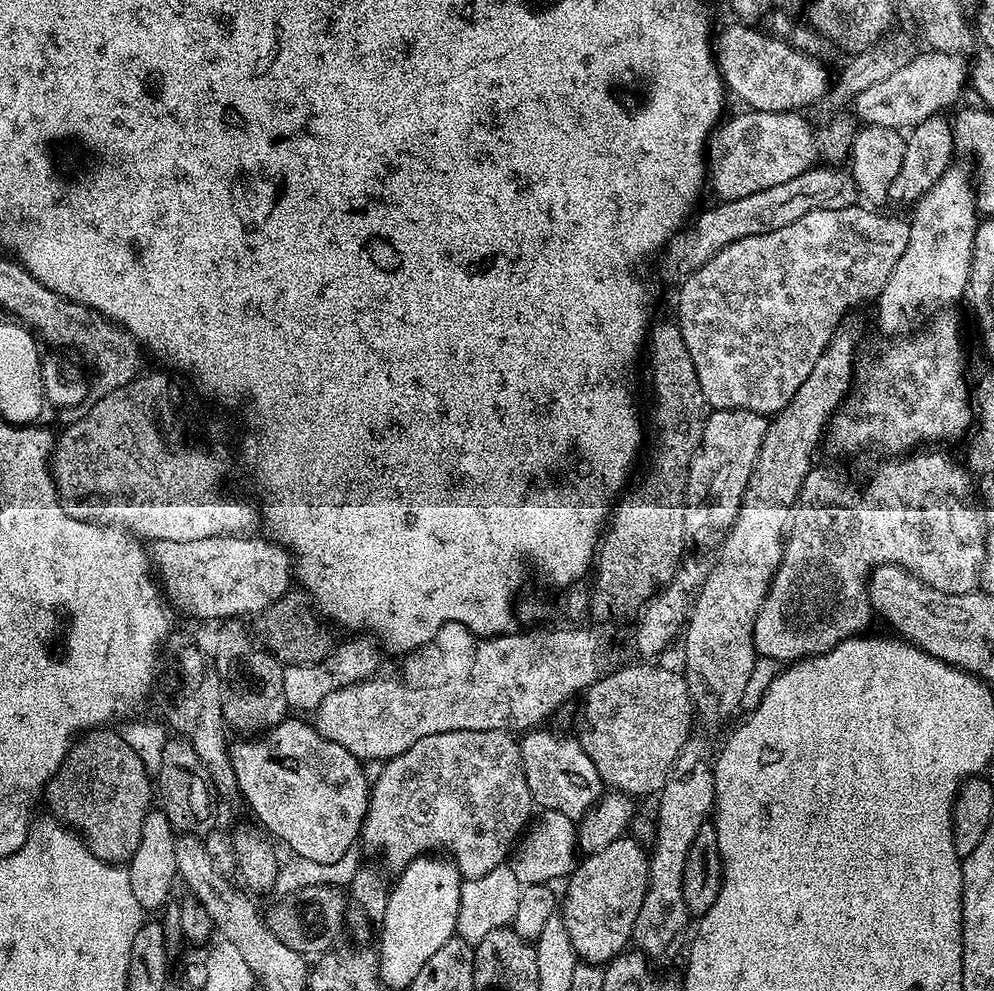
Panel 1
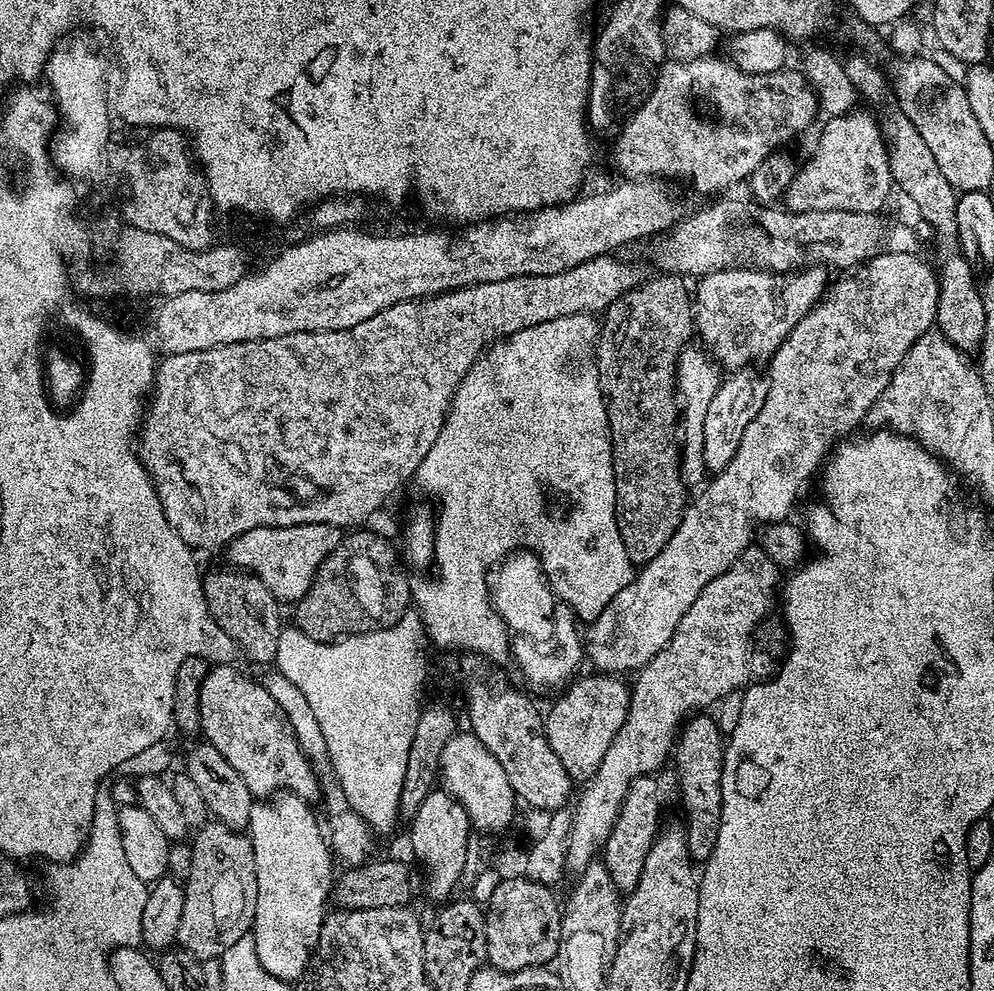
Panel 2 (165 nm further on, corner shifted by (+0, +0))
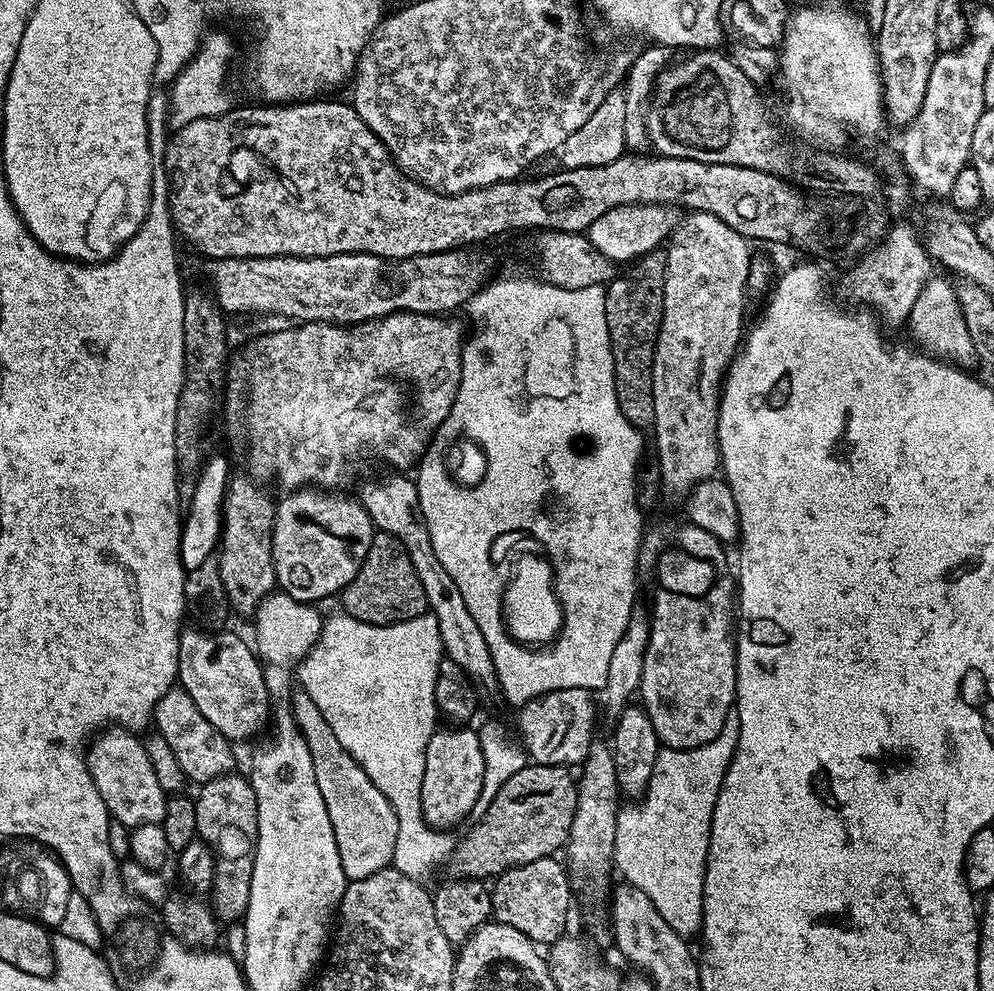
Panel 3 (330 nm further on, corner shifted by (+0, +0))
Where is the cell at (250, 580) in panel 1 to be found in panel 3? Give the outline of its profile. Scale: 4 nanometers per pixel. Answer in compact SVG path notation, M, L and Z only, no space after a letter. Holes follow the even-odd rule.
M292 490L276 506L276 521L272 531L272 557L279 591L290 598L305 602L320 602L327 596L335 597L358 574L370 542L374 535L374 525L370 514L359 499L348 496L332 496L328 490Z

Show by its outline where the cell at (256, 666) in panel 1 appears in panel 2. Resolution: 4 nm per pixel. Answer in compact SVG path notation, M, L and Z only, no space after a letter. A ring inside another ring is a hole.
M223 566L217 572L204 576L204 593L210 614L230 638L236 640L245 657L257 660L260 664L271 665L278 654L278 638L282 621L280 621L281 601L270 594L270 590L251 572L241 572L231 566Z

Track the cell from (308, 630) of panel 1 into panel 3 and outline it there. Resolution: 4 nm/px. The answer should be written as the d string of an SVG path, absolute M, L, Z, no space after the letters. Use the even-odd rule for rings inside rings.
M381 531L373 535L370 550L358 574L344 587L344 591L339 593L338 600L344 603L343 615L353 616L367 624L400 624L403 620L418 618L428 612L426 590L414 570L414 562L410 562L410 554L406 554L406 546L402 546L397 536Z

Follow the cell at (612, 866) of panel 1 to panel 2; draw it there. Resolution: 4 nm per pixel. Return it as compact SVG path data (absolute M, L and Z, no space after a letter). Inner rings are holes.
M655 775L639 776L630 782L630 790L622 802L622 810L610 830L610 838L602 849L602 862L621 893L627 894L638 886L646 854L661 831L660 784Z

